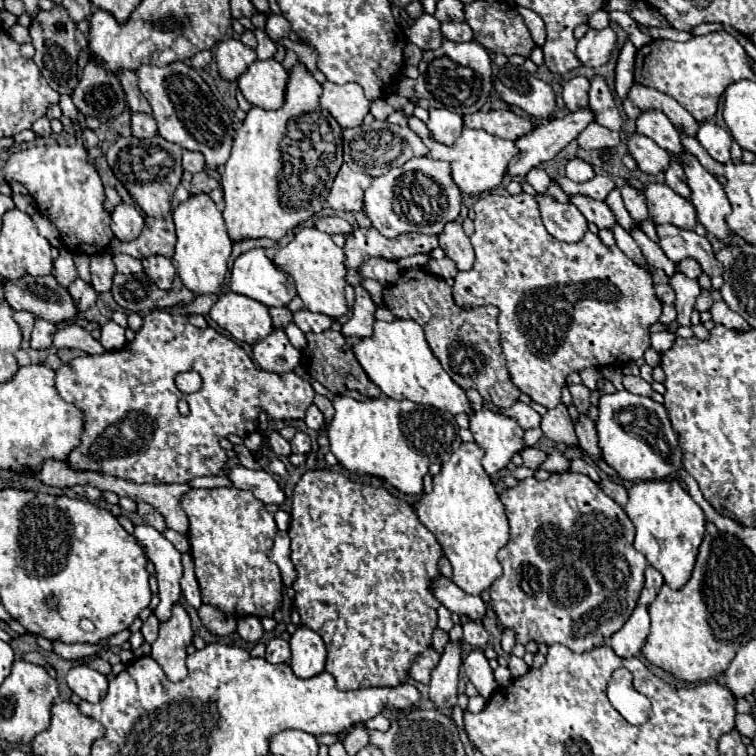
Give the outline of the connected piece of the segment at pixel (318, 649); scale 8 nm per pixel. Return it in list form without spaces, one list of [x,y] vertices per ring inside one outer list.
[[[299,626],[291,636],[289,644],[291,644],[289,666],[293,668],[295,676],[301,676],[303,680],[307,680],[323,672],[327,650],[319,634],[315,634],[305,626]]]

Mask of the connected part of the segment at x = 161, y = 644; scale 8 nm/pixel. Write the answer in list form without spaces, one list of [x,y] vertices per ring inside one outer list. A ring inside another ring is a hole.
[[[181,604],[173,606],[173,616],[159,626],[159,638],[151,644],[151,658],[163,668],[171,682],[185,680],[187,666],[185,648],[193,640],[191,620]]]

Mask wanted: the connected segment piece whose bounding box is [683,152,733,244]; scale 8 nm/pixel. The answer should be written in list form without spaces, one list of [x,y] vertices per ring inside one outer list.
[[[685,152],[683,170],[687,176],[687,184],[691,188],[691,204],[697,210],[697,220],[705,226],[709,234],[713,234],[719,242],[731,244],[733,232],[729,230],[725,218],[731,212],[731,204],[723,192],[719,180],[709,174],[697,158]]]

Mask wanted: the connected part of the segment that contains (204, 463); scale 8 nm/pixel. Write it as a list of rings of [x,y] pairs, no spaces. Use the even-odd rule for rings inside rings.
[[[153,310],[149,314],[143,316],[143,326],[135,332],[135,338],[131,342],[125,344],[125,348],[121,350],[111,350],[111,352],[103,352],[103,354],[95,354],[95,356],[81,356],[81,358],[75,358],[67,364],[61,364],[61,368],[57,370],[57,378],[55,378],[55,386],[61,394],[61,398],[65,402],[73,402],[81,414],[83,414],[83,434],[81,434],[81,444],[69,454],[67,458],[67,464],[73,468],[73,470],[89,470],[89,472],[101,472],[101,474],[109,474],[109,476],[115,476],[115,478],[121,478],[121,480],[129,480],[129,482],[137,482],[137,484],[143,484],[143,482],[167,482],[167,484],[179,484],[179,482],[189,482],[197,476],[215,476],[219,474],[225,464],[227,464],[227,454],[225,450],[219,446],[219,440],[221,438],[227,438],[229,434],[235,434],[235,436],[247,436],[251,432],[257,430],[257,418],[259,418],[259,412],[263,410],[271,420],[299,420],[299,418],[305,418],[305,410],[309,408],[309,404],[313,404],[313,398],[315,398],[315,390],[311,388],[311,384],[303,378],[299,378],[297,374],[293,372],[285,372],[285,374],[275,374],[275,372],[265,372],[263,368],[259,368],[249,356],[247,352],[231,338],[223,336],[221,332],[217,332],[215,328],[207,326],[205,330],[193,326],[189,322],[189,318],[185,314],[167,314],[167,312],[161,312],[161,310]],[[185,370],[197,370],[203,378],[203,386],[201,390],[193,392],[193,394],[183,394],[177,390],[175,386],[175,376],[179,372],[185,372]],[[179,400],[187,400],[189,404],[189,414],[187,416],[181,416],[179,408],[177,408],[177,402]]]

